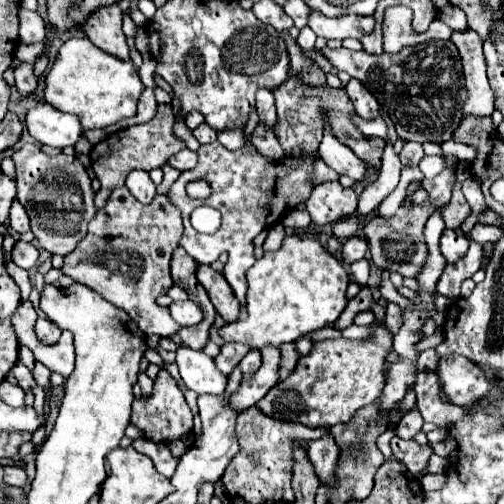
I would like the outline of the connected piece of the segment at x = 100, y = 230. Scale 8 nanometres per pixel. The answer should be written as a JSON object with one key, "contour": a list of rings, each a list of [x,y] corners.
{"contour":[[[117,187],[107,199],[107,205],[89,223],[87,237],[65,257],[63,273],[127,311],[145,335],[171,337],[179,331],[179,325],[171,319],[169,309],[159,307],[155,299],[165,295],[173,285],[169,261],[171,253],[179,247],[181,235],[181,213],[171,205],[167,195],[155,195],[149,205],[143,205],[131,197],[127,187]]]}

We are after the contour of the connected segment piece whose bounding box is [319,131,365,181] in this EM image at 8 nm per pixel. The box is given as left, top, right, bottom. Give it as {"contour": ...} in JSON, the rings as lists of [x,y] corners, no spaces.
{"contour":[[[329,131],[323,135],[323,141],[319,145],[319,157],[339,175],[345,173],[353,181],[361,181],[365,175],[365,163],[347,145],[339,143]]]}

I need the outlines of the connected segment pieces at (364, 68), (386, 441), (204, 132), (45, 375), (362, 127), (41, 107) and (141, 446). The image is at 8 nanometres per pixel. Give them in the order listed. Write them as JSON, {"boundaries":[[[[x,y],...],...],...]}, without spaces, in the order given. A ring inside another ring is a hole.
{"boundaries":[[[[427,41],[417,47],[407,47],[395,55],[369,55],[365,51],[329,49],[321,51],[339,71],[359,79],[379,101],[381,109],[395,123],[397,135],[407,141],[443,143],[461,121],[467,87],[463,85],[463,63],[457,47],[451,41]]],[[[390,428],[387,429],[387,431],[385,431],[384,434],[381,434],[377,438],[377,446],[379,447],[379,450],[383,453],[385,459],[389,459],[389,457],[392,455],[390,441],[395,436],[395,430],[393,428]]],[[[201,123],[197,129],[193,129],[193,135],[199,143],[211,143],[217,139],[217,131],[211,129],[207,123]]],[[[38,361],[35,362],[33,377],[35,381],[37,382],[37,384],[40,385],[44,389],[47,395],[46,400],[48,402],[50,402],[50,400],[53,397],[53,393],[48,389],[51,373],[52,372],[47,367],[45,367],[45,365],[41,364]]],[[[353,115],[353,123],[359,127],[359,131],[363,135],[373,135],[373,137],[387,139],[387,123],[381,117],[377,117],[375,121],[363,121],[363,117]]],[[[37,103],[27,111],[27,129],[39,143],[59,149],[75,145],[81,135],[81,125],[75,115],[67,115],[47,103]]],[[[141,437],[141,439],[135,439],[135,441],[133,441],[133,447],[135,447],[137,451],[145,453],[145,455],[153,461],[155,469],[157,469],[161,475],[165,475],[167,479],[175,473],[177,461],[173,459],[173,455],[171,455],[171,451],[169,451],[169,447],[167,447],[165,443],[153,443],[153,441]]]]}

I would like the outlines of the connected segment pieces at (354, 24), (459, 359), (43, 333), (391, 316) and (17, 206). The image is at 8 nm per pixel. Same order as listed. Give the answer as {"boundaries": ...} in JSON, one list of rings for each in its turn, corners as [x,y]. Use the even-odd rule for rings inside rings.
{"boundaries":[[[[313,11],[309,17],[309,27],[315,31],[317,37],[323,37],[323,39],[347,39],[347,37],[361,39],[363,35],[375,29],[375,19],[359,17],[359,15],[345,15],[339,19],[329,19],[323,13]]],[[[449,355],[439,361],[439,381],[455,405],[475,405],[491,389],[483,371],[463,355]]],[[[37,319],[37,325],[35,325],[35,333],[39,337],[41,343],[45,345],[53,345],[59,341],[59,335],[61,335],[61,329],[53,323],[53,321],[47,321],[47,319]]],[[[389,303],[387,305],[387,317],[385,317],[385,325],[387,329],[395,335],[399,331],[399,325],[401,325],[401,313],[399,313],[399,305],[395,303]]],[[[15,199],[13,205],[11,205],[9,227],[15,229],[17,233],[27,233],[29,231],[29,217],[27,217],[27,211],[23,209],[23,205],[19,203],[19,199]]]]}

